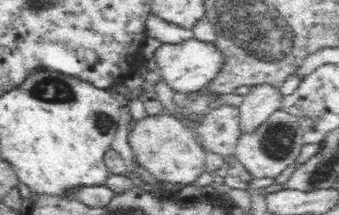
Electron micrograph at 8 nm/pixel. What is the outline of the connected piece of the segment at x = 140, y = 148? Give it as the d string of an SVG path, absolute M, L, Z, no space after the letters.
M146 115L145 119L138 119L130 127L129 145L138 158L138 163L156 180L190 185L205 171L206 154L202 143L194 139L194 130L173 115Z

